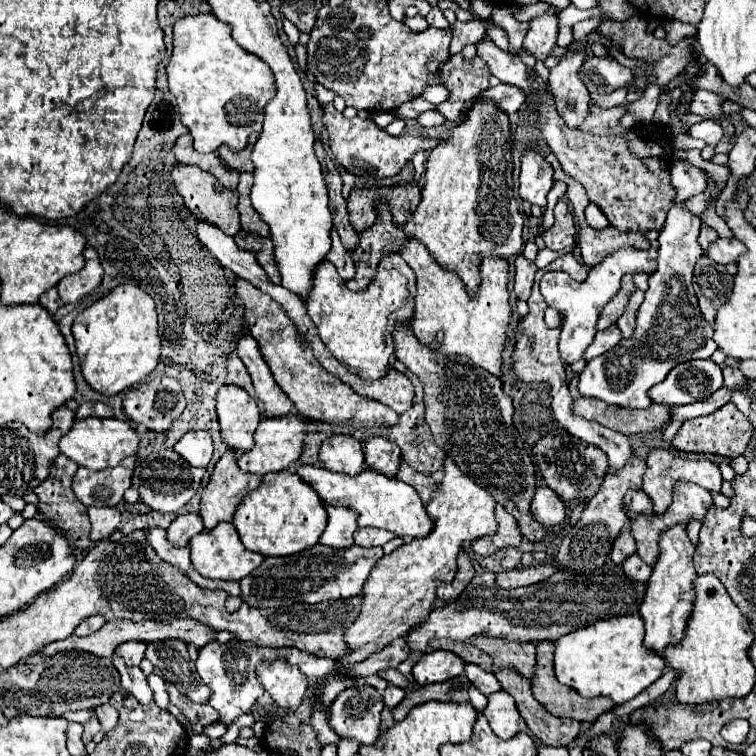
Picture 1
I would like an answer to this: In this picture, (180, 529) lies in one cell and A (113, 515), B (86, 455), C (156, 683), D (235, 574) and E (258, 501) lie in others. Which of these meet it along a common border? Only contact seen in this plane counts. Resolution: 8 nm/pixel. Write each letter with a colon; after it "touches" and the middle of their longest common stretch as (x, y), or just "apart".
A: apart
B: apart
C: apart
D: touches (193, 537)
E: apart

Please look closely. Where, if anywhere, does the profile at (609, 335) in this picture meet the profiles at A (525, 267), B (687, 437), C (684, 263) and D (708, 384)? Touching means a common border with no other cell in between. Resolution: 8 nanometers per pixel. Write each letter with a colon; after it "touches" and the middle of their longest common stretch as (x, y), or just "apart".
A: apart
B: apart
C: touches (604, 352)
D: apart

